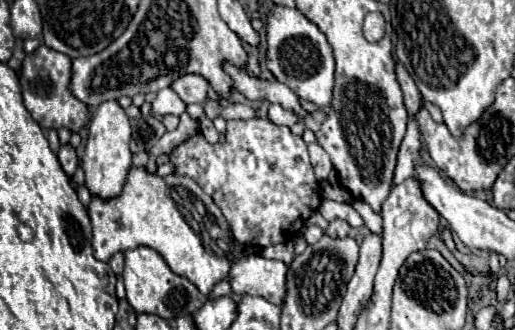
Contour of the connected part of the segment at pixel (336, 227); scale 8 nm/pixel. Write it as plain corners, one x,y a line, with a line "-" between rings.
335,219
335,221
329,223
325,233
331,235
331,237
347,237
349,235
349,223
343,221
343,219

